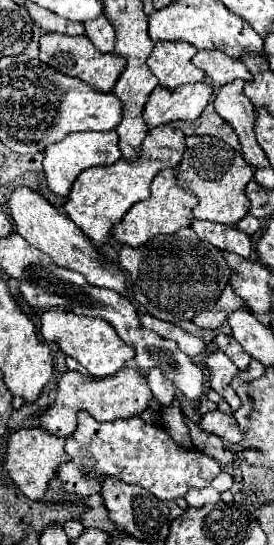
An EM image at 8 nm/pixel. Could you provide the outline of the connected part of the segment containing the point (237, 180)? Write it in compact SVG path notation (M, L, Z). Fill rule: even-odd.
M187 136L187 148L177 170L177 186L199 198L199 204L193 208L193 216L197 220L233 226L249 210L249 202L243 190L253 178L253 172L255 170L243 160L241 152L233 150L223 140L211 136Z

